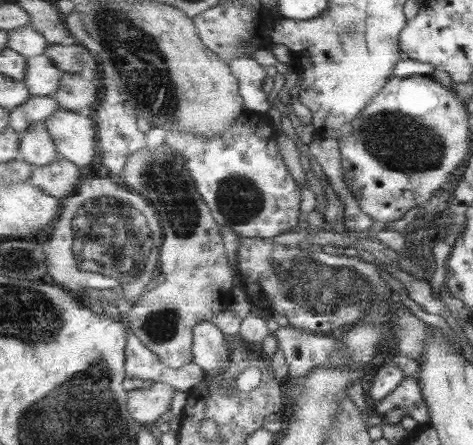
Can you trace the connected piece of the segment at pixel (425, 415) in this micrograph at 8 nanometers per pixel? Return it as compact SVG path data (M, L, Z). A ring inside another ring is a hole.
M407 377L405 382L390 397L380 402L375 409L378 413L386 415L394 409L405 409L407 415L418 421L424 427L431 423L431 409L424 402L423 387L417 379Z

